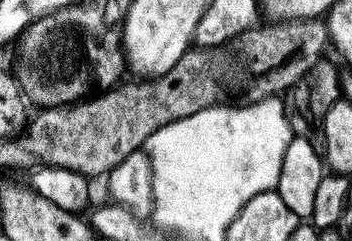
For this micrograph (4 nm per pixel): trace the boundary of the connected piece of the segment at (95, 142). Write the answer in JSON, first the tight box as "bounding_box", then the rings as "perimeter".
{"bounding_box":[28,18,328,176],"perimeter":[[[304,18],[301,22],[265,25],[248,29],[219,46],[187,50],[184,56],[180,56],[180,60],[176,60],[176,64],[172,64],[172,68],[168,68],[168,72],[159,78],[143,81],[143,86],[130,86],[127,90],[118,88],[107,93],[110,94],[107,98],[96,98],[92,102],[82,100],[69,108],[39,109],[38,116],[35,119],[33,117],[28,126],[31,134],[28,145],[32,158],[46,166],[75,170],[82,176],[106,176],[112,168],[116,168],[116,164],[120,164],[120,160],[124,160],[124,156],[132,156],[132,152],[143,149],[157,130],[176,120],[184,120],[196,112],[204,112],[213,106],[224,106],[235,100],[273,98],[289,91],[317,62],[323,61],[325,54],[322,53],[326,46],[328,50],[326,23],[316,18]]]}

